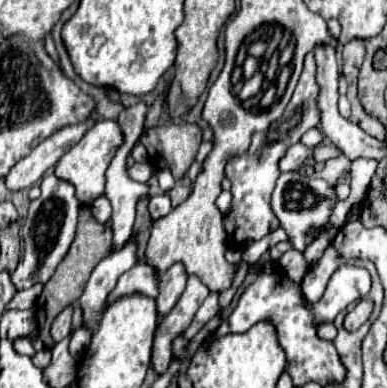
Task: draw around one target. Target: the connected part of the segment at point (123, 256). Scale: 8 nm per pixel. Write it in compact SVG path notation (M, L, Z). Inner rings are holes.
M126 244L122 250L108 254L106 258L102 258L96 264L96 268L92 270L92 276L84 288L84 294L78 300L78 304L82 308L82 326L84 328L90 328L90 332L96 332L100 318L106 310L108 296L114 290L114 284L136 262L138 262L136 246Z

